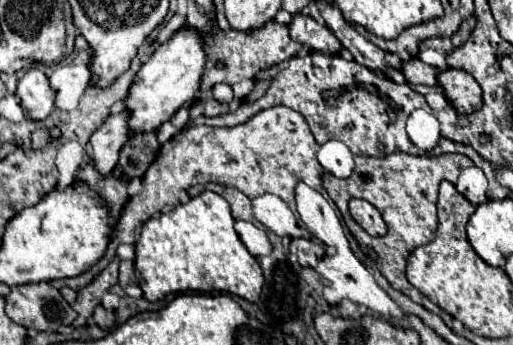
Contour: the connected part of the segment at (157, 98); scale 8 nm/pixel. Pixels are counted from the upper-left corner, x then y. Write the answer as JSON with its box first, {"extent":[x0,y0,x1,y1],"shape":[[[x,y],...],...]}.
{"extent":[124,26,206,134],"shape":[[[190,26],[180,28],[166,44],[158,46],[156,52],[142,64],[138,70],[128,96],[124,98],[124,108],[128,108],[128,128],[132,134],[152,132],[160,124],[168,122],[176,110],[198,96],[200,76],[206,62],[206,54],[202,50],[202,36]]]}

